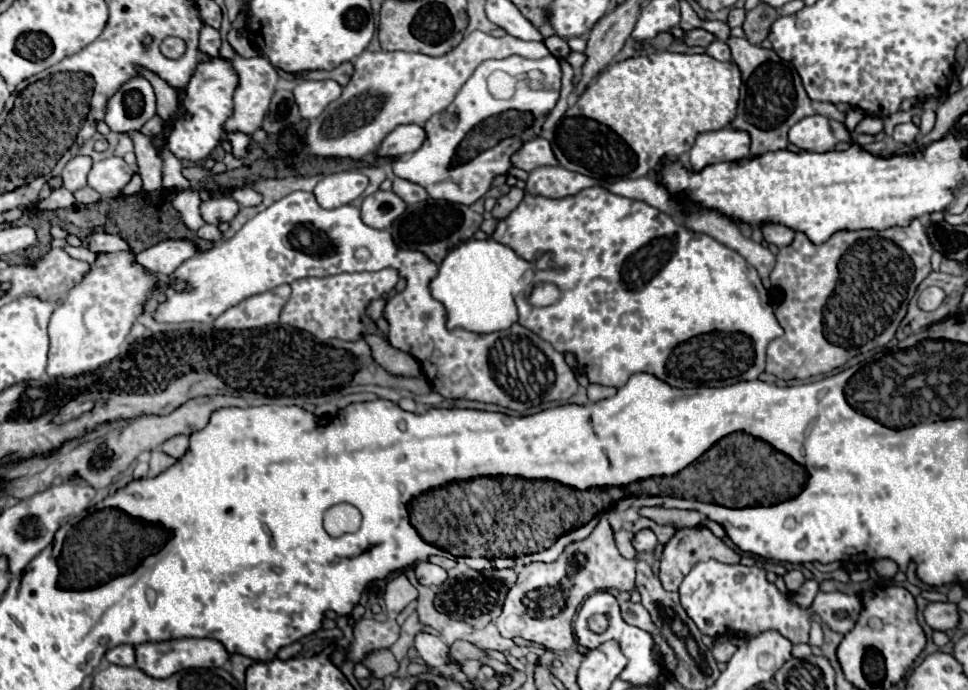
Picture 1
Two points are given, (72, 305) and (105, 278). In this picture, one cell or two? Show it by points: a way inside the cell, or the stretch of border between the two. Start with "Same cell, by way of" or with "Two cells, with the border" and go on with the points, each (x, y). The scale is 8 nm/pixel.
Same cell, by way of (88, 289)

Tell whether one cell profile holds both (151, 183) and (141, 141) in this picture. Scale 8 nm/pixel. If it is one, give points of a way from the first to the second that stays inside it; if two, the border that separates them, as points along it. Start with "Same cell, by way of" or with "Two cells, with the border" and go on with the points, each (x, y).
Same cell, by way of (148, 163)

